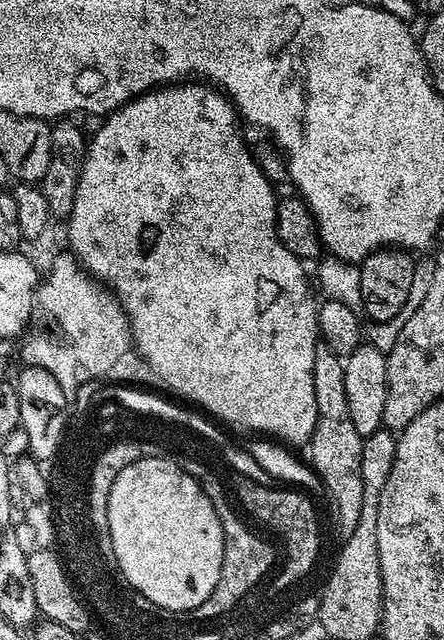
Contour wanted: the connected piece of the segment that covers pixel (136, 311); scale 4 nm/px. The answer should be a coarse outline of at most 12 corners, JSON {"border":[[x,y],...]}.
{"border":[[209,84],[92,133],[69,252],[172,392],[287,447],[318,305]]}

